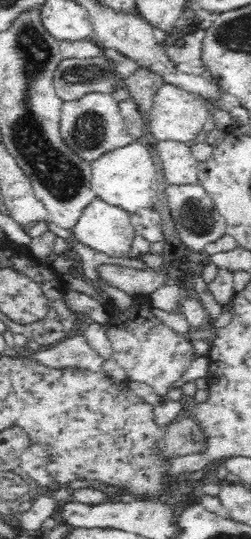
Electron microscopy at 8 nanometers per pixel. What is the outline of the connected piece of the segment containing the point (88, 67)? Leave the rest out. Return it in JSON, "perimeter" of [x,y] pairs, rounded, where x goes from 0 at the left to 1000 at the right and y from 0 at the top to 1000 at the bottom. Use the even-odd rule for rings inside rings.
{"perimeter":[[[410,98],[251,106],[223,122],[207,154],[243,187],[303,187],[363,171],[454,178],[494,165],[458,117]]]}

